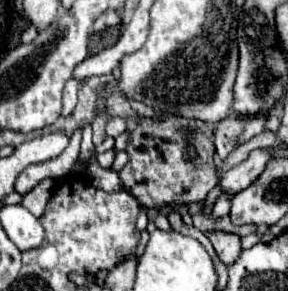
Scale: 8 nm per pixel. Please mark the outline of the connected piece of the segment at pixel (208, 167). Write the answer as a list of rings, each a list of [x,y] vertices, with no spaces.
[[[158,114],[160,120],[142,118],[138,126],[132,130],[132,140],[128,142],[126,152],[130,154],[128,164],[120,170],[120,178],[126,190],[136,196],[136,200],[146,208],[162,208],[162,206],[180,206],[200,202],[208,196],[208,192],[216,186],[216,166],[214,166],[214,128],[200,120],[188,120],[180,116]]]

